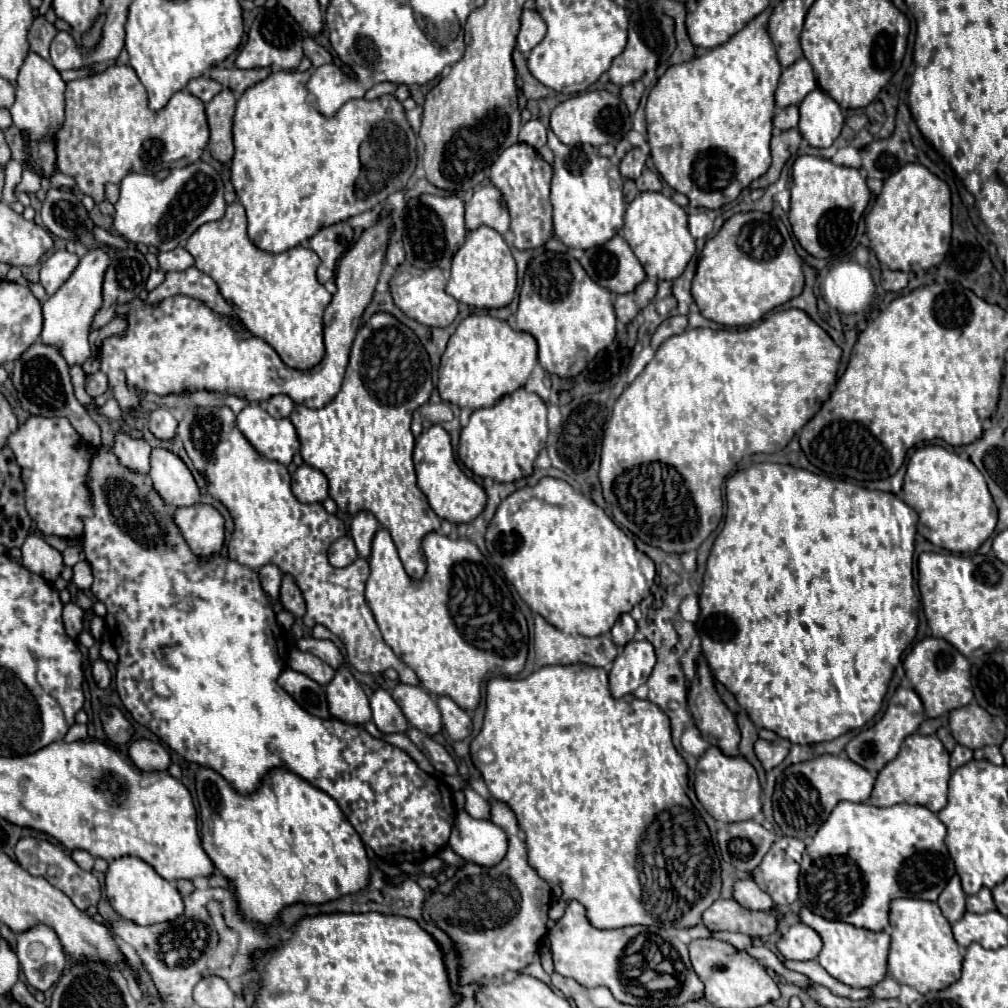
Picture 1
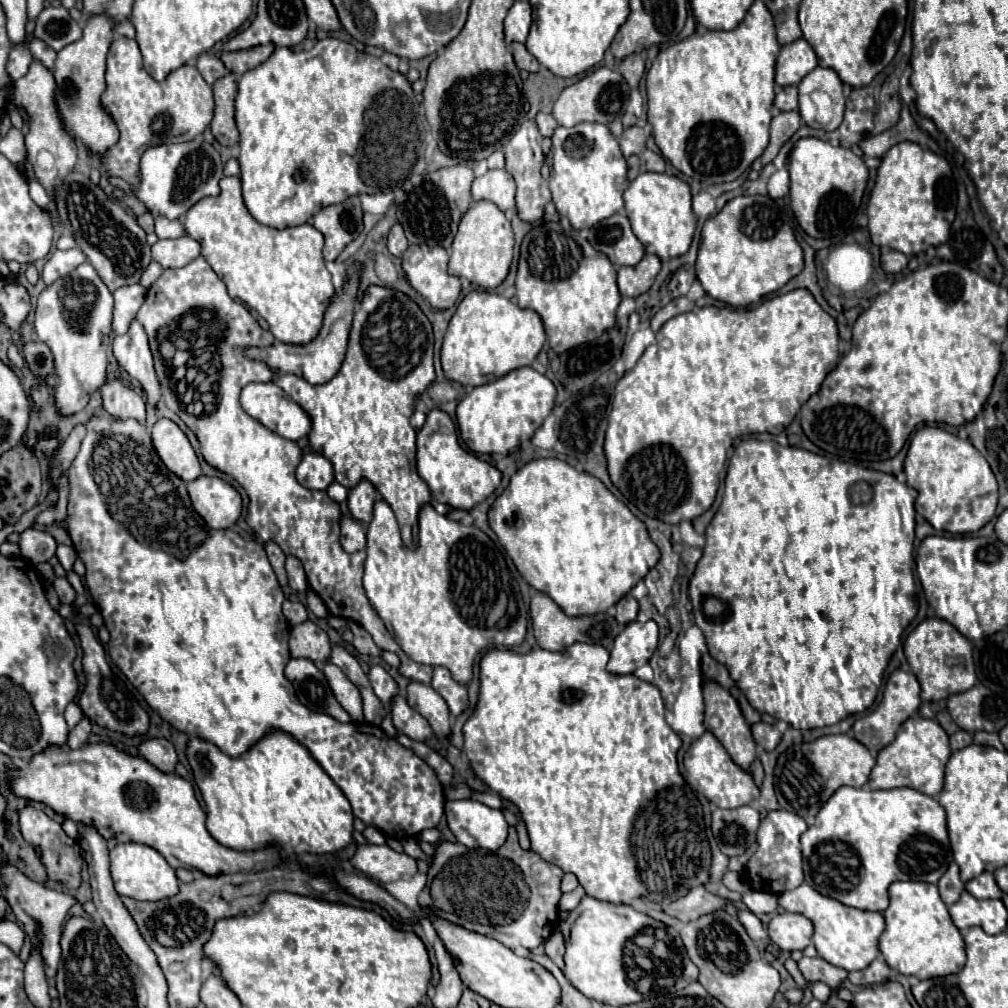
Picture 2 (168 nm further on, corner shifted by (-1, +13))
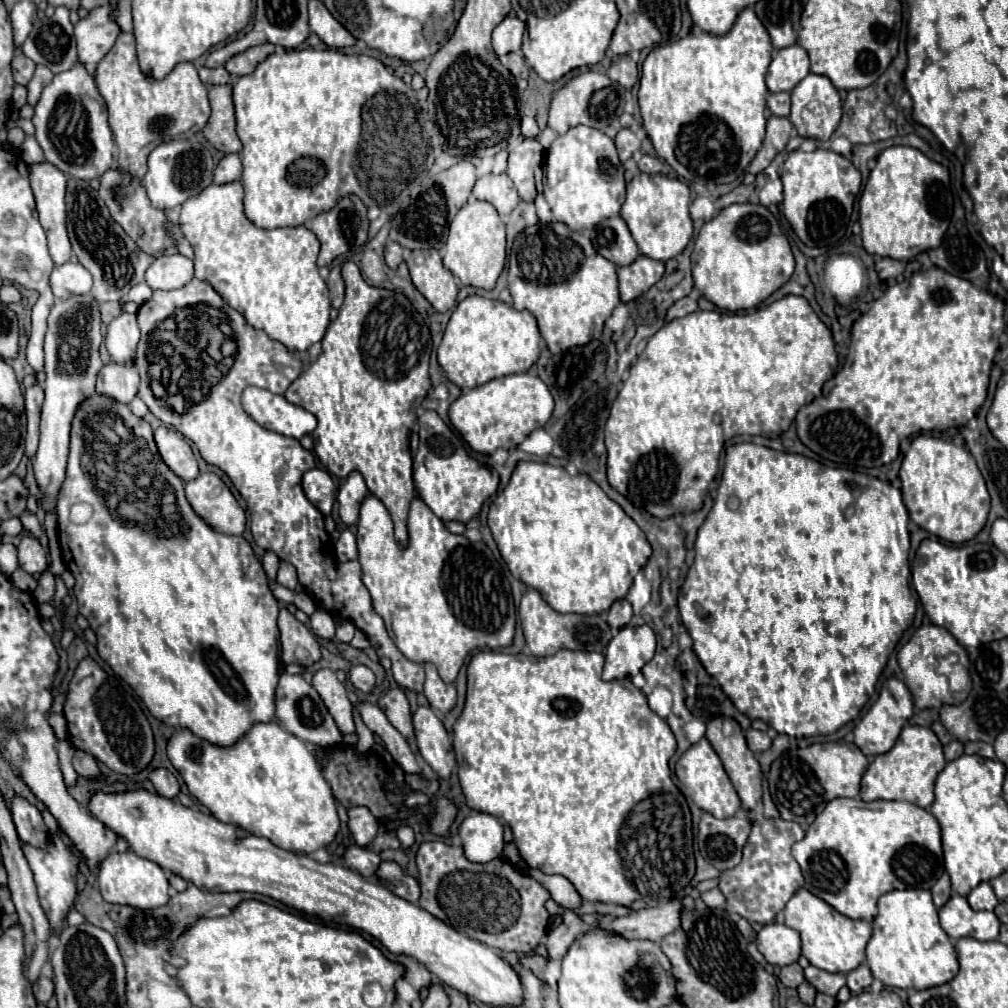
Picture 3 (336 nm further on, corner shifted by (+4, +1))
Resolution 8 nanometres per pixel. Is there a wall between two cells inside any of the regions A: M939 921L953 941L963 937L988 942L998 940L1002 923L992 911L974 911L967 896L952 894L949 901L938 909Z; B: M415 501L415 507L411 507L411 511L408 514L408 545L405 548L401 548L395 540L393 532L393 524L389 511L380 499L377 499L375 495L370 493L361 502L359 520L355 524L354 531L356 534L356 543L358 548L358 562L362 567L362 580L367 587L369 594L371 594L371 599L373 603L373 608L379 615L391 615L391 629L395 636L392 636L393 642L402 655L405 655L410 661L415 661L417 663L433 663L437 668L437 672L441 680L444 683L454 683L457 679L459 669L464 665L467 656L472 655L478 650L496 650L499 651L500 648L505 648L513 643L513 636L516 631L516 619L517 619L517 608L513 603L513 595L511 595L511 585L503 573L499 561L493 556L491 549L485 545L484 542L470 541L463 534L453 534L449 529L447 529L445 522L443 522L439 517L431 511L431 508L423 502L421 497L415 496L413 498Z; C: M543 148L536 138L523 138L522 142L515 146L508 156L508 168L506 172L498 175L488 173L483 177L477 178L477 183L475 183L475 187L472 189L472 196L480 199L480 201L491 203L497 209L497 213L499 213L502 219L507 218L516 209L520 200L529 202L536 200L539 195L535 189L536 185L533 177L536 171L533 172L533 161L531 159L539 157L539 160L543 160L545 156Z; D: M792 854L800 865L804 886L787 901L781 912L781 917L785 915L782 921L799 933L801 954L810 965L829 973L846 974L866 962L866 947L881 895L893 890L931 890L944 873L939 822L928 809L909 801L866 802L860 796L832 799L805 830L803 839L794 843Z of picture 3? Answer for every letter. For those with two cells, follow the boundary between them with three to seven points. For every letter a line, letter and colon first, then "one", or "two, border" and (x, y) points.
A: one
B: one
C: two, border (506, 172), (514, 186), (520, 199)
D: two, border (804, 885), (846, 916), (855, 919), (861, 918), (871, 922)

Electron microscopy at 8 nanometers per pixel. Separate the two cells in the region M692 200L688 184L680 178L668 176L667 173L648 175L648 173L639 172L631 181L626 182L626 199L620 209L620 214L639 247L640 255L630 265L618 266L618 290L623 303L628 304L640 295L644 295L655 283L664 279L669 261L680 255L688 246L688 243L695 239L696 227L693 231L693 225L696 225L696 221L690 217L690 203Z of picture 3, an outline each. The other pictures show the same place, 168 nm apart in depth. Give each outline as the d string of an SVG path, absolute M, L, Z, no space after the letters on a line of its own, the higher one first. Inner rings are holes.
M639 172L631 181L626 182L626 199L620 214L627 223L640 254L669 263L683 252L696 235L696 227L693 231L696 221L690 217L692 200L688 184L680 178L668 176L667 173L648 175Z
M640 254L630 265L618 266L618 290L623 303L644 295L659 280L664 279L668 263Z

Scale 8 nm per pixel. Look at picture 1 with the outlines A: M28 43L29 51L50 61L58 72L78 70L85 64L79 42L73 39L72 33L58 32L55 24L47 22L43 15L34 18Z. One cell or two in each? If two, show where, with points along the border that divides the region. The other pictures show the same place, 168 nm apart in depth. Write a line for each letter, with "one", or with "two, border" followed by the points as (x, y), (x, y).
A: two, border (58, 32), (50, 41), (50, 60)

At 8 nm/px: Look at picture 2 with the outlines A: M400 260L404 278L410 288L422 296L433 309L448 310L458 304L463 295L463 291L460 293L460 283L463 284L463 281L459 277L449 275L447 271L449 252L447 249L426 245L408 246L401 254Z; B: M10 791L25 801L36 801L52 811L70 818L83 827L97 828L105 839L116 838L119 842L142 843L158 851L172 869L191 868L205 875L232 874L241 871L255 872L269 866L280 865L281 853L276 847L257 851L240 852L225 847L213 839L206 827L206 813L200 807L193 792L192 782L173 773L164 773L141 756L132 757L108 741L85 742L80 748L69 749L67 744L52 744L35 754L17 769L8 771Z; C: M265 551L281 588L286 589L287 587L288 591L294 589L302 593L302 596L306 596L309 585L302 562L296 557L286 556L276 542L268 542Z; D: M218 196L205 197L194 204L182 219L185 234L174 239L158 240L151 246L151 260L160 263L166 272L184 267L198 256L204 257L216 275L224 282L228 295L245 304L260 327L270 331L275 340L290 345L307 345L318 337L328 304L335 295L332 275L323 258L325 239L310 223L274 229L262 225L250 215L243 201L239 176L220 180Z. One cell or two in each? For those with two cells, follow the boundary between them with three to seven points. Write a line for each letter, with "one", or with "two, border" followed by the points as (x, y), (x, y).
A: one
B: one
C: two, border (287, 556), (284, 559), (287, 586)
D: two, border (185, 234), (189, 234), (199, 244), (201, 255)

